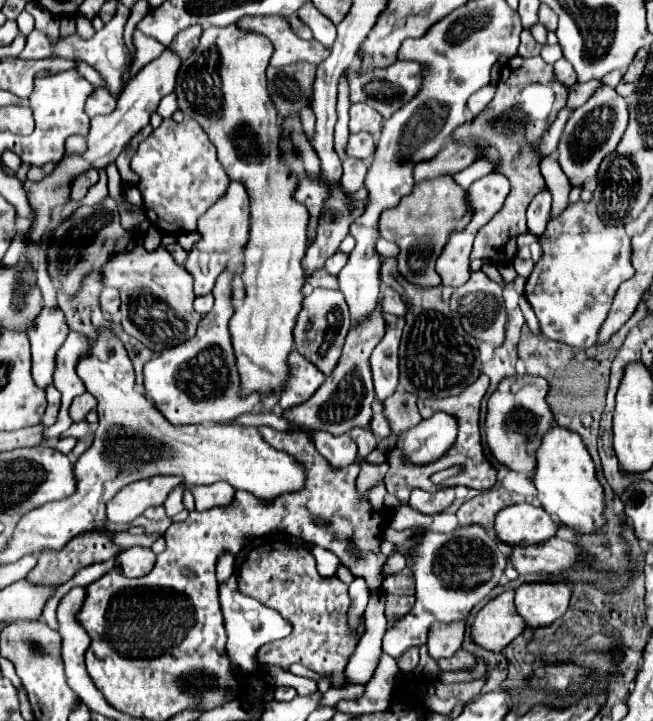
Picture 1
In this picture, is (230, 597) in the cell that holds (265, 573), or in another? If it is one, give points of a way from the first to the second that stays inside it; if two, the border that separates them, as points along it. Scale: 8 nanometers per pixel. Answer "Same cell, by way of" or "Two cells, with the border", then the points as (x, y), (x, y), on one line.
Two cells, with the border (236, 572), (238, 588), (241, 593), (244, 593), (244, 596), (251, 596), (259, 600), (268, 608), (279, 612), (290, 623)

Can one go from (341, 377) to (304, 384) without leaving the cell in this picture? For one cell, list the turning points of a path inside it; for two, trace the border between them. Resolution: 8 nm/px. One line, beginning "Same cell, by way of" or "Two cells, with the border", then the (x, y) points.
Two cells, with the border (280, 411), (289, 411), (293, 407), (299, 407), (300, 404), (307, 403), (319, 391), (319, 387), (323, 385), (325, 377)

